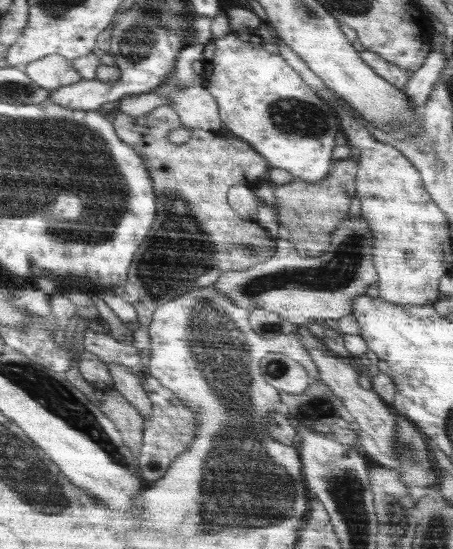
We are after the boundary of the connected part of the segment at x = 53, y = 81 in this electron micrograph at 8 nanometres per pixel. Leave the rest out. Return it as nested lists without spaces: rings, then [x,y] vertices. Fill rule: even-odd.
[[[48,56],[30,64],[26,69],[28,76],[40,87],[54,90],[80,83],[84,77],[64,56]]]

